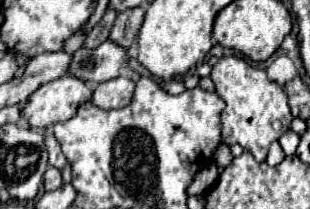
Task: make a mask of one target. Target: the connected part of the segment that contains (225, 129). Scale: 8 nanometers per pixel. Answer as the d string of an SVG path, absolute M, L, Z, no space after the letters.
M235 55L221 57L211 69L211 79L217 95L225 101L225 109L221 113L221 141L225 145L239 143L259 163L263 163L271 141L279 139L293 119L285 91L281 85L269 81L263 69L251 67L245 59Z

